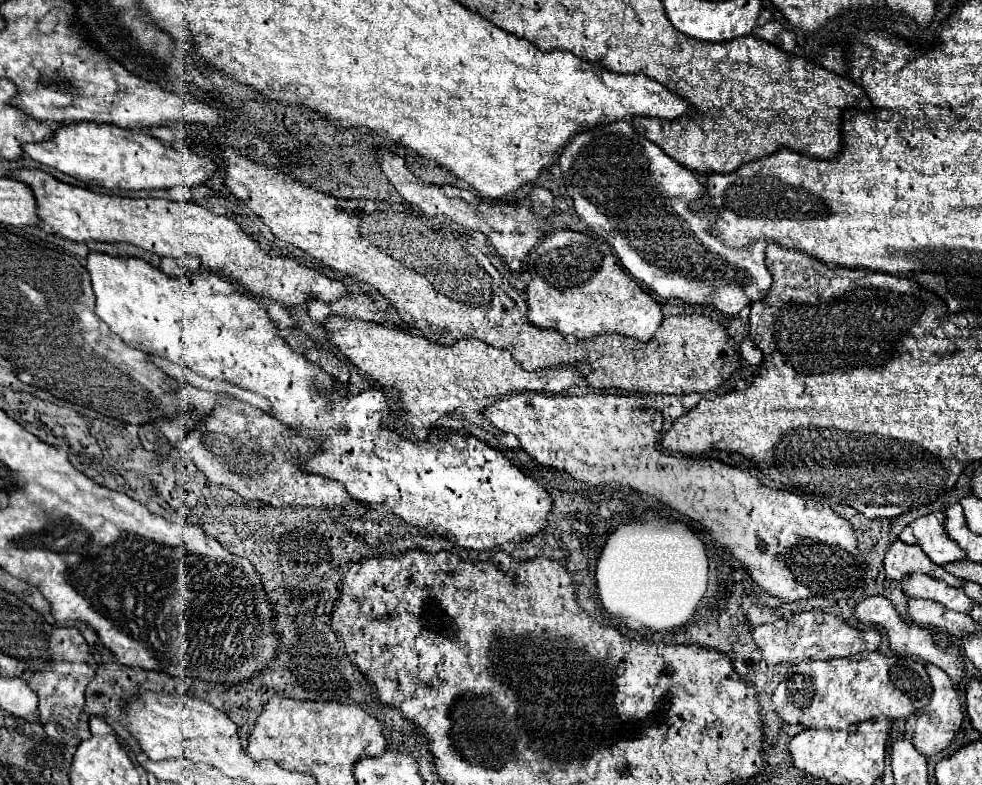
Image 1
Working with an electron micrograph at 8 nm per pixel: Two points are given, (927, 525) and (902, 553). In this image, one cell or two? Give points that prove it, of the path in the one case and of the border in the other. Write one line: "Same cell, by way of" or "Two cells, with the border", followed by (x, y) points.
Two cells, with the border (898, 539), (904, 542), (904, 544), (920, 546), (924, 554), (927, 554), (928, 558), (932, 559), (932, 562), (942, 566)

